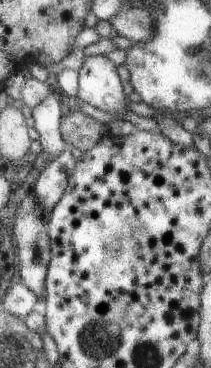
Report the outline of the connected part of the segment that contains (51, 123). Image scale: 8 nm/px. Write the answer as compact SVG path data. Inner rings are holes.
M50 92L37 106L31 109L31 117L34 120L34 128L38 134L41 151L45 152L46 164L68 148L59 130L63 111L59 109L57 102L58 96Z

